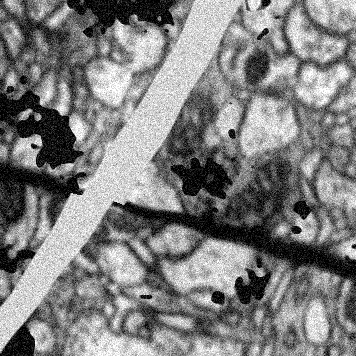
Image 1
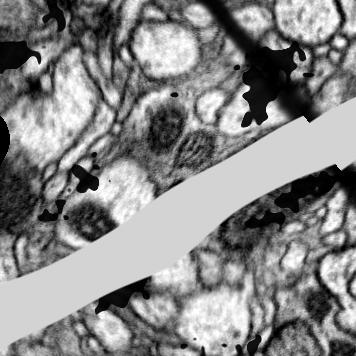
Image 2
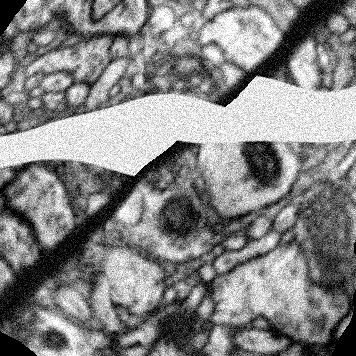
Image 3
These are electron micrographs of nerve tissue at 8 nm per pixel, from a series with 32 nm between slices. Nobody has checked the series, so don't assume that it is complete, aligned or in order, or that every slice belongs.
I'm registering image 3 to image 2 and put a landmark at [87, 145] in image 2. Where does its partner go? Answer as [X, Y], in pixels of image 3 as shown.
[249, 250]

